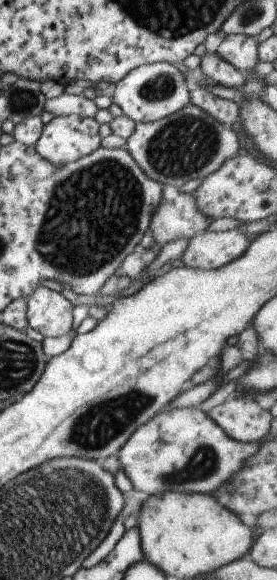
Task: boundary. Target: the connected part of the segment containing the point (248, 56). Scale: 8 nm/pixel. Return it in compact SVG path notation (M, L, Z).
M227 35L215 51L216 54L241 72L252 72L259 61L260 36Z

